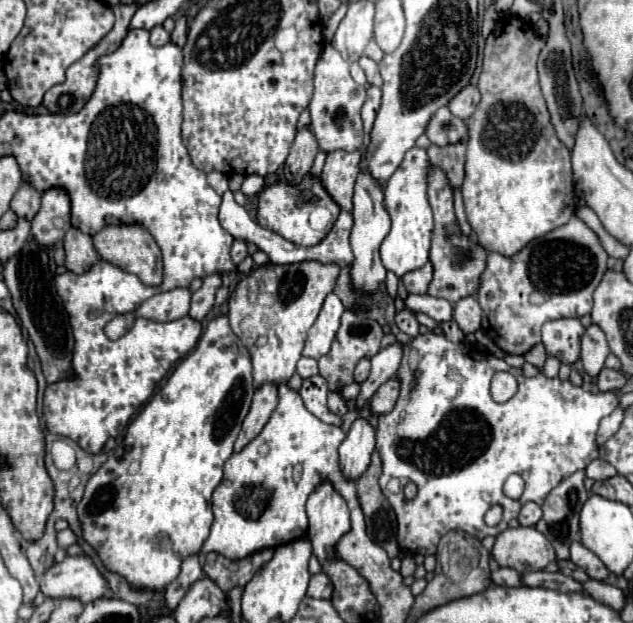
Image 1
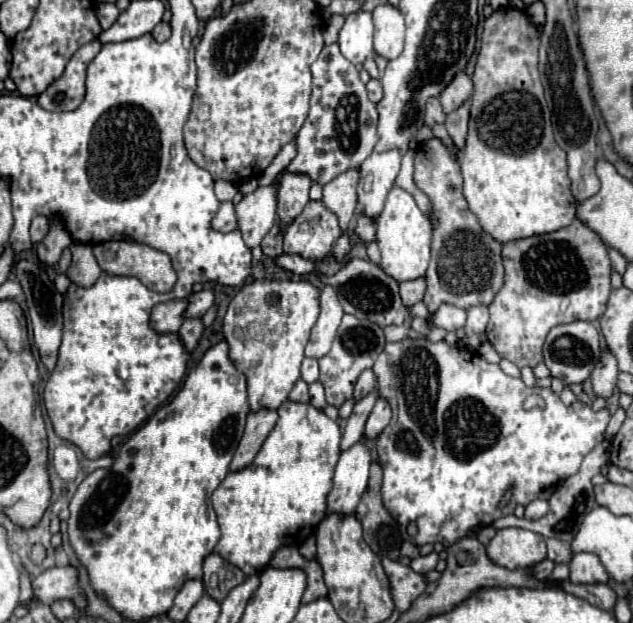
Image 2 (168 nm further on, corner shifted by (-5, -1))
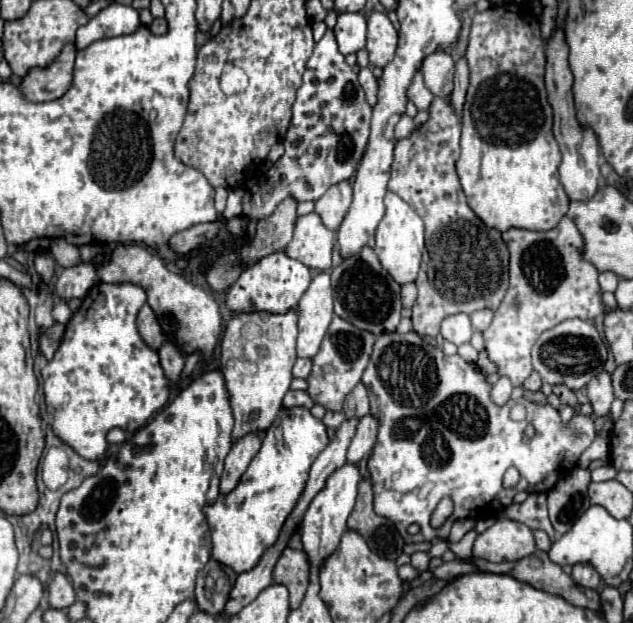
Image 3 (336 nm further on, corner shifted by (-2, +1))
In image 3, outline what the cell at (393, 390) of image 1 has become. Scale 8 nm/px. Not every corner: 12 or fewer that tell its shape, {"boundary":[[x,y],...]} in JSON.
{"boundary":[[373,415],[359,419],[347,451],[349,463],[371,453],[379,421]]}

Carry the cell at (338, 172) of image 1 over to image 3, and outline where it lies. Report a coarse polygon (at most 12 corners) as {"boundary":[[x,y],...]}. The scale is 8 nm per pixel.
{"boundary":[[349,180],[315,201],[315,213],[329,229],[339,229],[353,198]]}

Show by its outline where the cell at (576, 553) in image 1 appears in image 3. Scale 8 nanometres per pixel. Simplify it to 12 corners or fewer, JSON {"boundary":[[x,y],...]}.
{"boundary":[[589,563],[573,565],[571,577],[581,587],[599,589],[599,573]]}

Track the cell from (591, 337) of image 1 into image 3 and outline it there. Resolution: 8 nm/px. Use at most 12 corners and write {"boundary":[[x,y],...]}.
{"boundary":[[597,373],[587,385],[595,415],[607,415],[615,399],[611,373]]}

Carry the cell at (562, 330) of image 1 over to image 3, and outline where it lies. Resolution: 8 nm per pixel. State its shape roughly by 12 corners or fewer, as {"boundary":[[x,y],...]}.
{"boundary":[[567,319],[533,345],[543,383],[577,391],[603,371],[591,321]]}

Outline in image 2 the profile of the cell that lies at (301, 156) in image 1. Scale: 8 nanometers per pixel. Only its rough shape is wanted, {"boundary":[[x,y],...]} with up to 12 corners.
{"boundary":[[284,173],[278,191],[280,229],[304,209],[310,191],[306,175]]}

